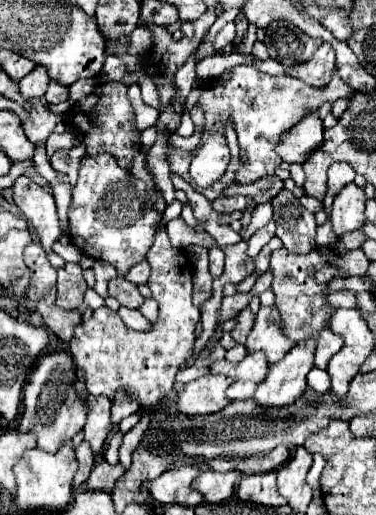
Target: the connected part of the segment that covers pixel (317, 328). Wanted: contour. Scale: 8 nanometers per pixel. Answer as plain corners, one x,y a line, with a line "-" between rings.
284,247
272,253
270,269
274,273
272,291
276,295
276,307
282,315
284,333
294,343
314,337
318,343
316,345
316,367
326,369
332,355
336,355
342,349
342,337
332,333
328,325
330,313
334,313
334,307
330,307
326,301
326,297
330,295
326,285
334,277
348,277
348,273
344,269
338,269
336,265
330,265
328,255
322,255
318,249
312,249
310,253
304,253
304,255
296,255

